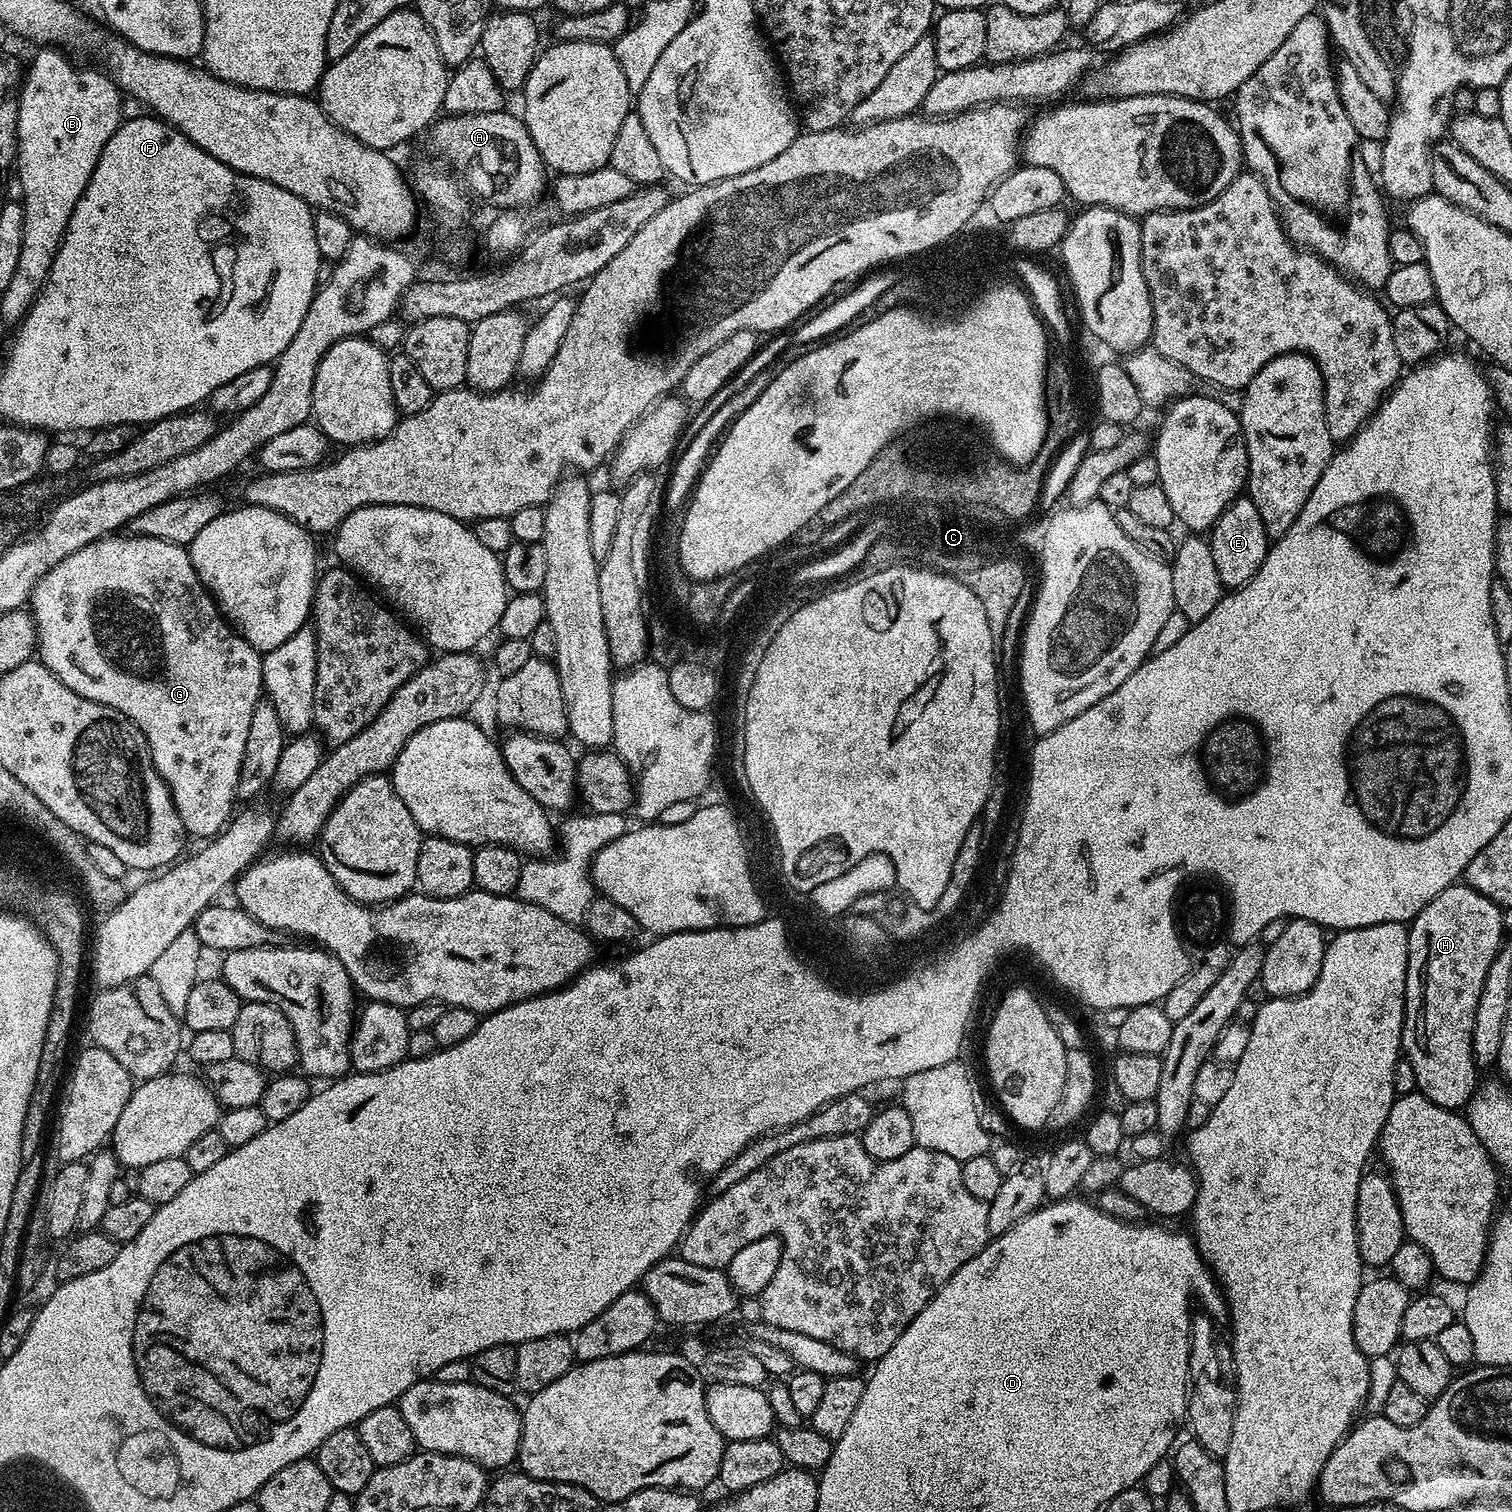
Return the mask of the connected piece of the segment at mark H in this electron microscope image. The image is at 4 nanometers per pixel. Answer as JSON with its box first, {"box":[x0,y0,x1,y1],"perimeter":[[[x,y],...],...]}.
{"box":[1402,882,1505,1110],"perimeter":[[[1457,882],[1451,884],[1446,890],[1442,890],[1442,894],[1438,894],[1438,898],[1434,898],[1434,902],[1427,904],[1410,922],[1410,927],[1408,928],[1408,969],[1406,970],[1406,986],[1404,987],[1404,1038],[1402,1052],[1410,1062],[1410,1066],[1414,1066],[1416,1091],[1422,1093],[1426,1098],[1430,1098],[1430,1102],[1434,1102],[1434,1106],[1442,1106],[1453,1110],[1463,1109],[1478,1087],[1478,1079],[1476,1080],[1478,1065],[1472,1053],[1474,1010],[1478,1010],[1478,998],[1482,994],[1482,982],[1486,982],[1486,970],[1490,970],[1490,962],[1494,962],[1496,953],[1502,947],[1500,939],[1504,936],[1503,915],[1505,916],[1505,913],[1499,904],[1482,894],[1478,894],[1478,890],[1474,890],[1469,884]]]}

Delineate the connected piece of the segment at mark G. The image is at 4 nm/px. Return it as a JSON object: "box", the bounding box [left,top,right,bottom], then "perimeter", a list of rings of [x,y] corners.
{"box":[30,534,264,842],"perimeter":[[[113,534],[103,536],[100,540],[94,540],[82,546],[78,550],[74,550],[74,554],[70,554],[66,558],[62,558],[62,562],[58,562],[58,566],[54,566],[50,571],[36,583],[32,595],[30,597],[30,613],[36,623],[36,651],[41,664],[45,664],[52,673],[54,673],[66,686],[70,686],[70,690],[74,690],[74,694],[82,694],[82,698],[86,698],[90,702],[98,702],[102,706],[110,706],[114,710],[118,710],[118,714],[126,714],[126,718],[130,718],[130,722],[134,722],[134,726],[138,726],[138,730],[144,736],[144,741],[148,743],[148,759],[151,760],[153,768],[158,770],[158,774],[168,783],[168,789],[172,795],[174,806],[178,810],[178,818],[182,818],[184,831],[189,837],[201,836],[201,841],[207,842],[214,836],[219,836],[225,828],[228,827],[233,815],[234,809],[238,804],[236,795],[236,787],[238,786],[238,778],[242,770],[242,758],[246,754],[246,740],[250,738],[250,718],[254,715],[254,706],[262,699],[264,683],[262,682],[262,656],[256,651],[254,646],[250,646],[250,642],[246,642],[239,632],[233,630],[228,621],[216,607],[216,601],[212,599],[209,591],[198,578],[198,574],[194,570],[192,560],[188,556],[188,549],[185,545],[175,544],[169,540],[162,538],[150,538],[149,536],[138,536],[135,534]]]}

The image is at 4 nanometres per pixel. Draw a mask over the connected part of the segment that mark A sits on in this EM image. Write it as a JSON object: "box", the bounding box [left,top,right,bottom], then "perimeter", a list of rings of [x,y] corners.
{"box":[427,110,544,210],"perimeter":[[[508,110],[490,114],[444,114],[427,129],[428,144],[449,164],[459,183],[473,197],[493,204],[496,210],[524,210],[544,192],[544,159],[538,154],[527,126]]]}

